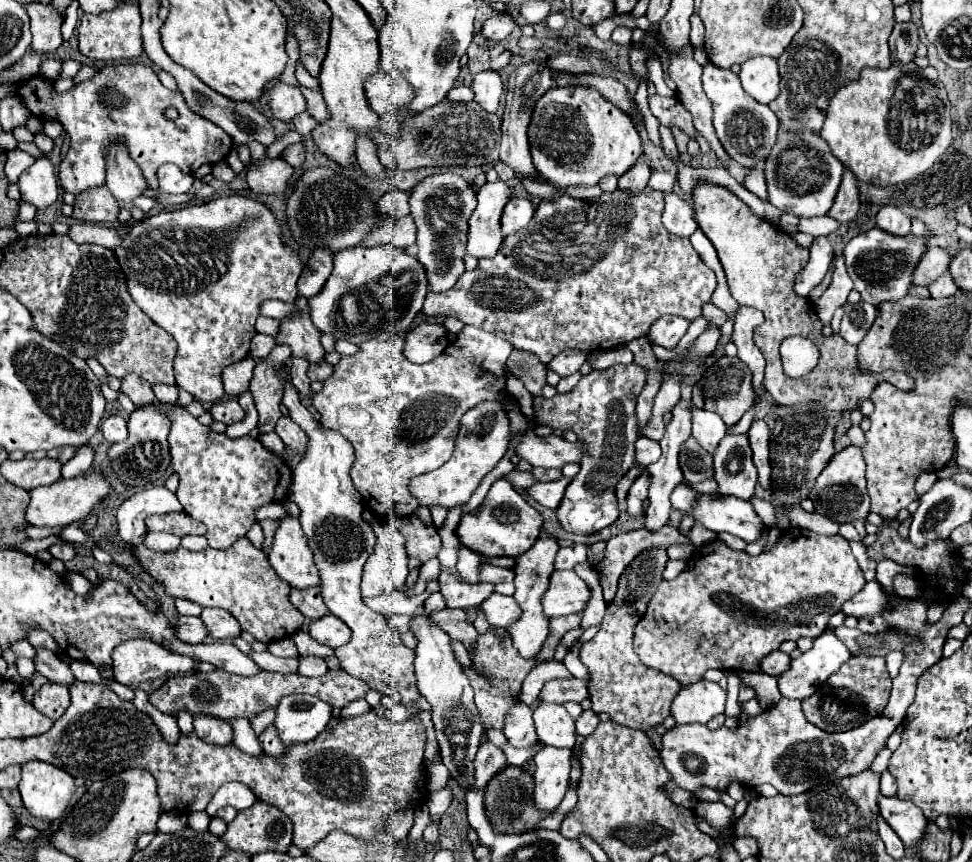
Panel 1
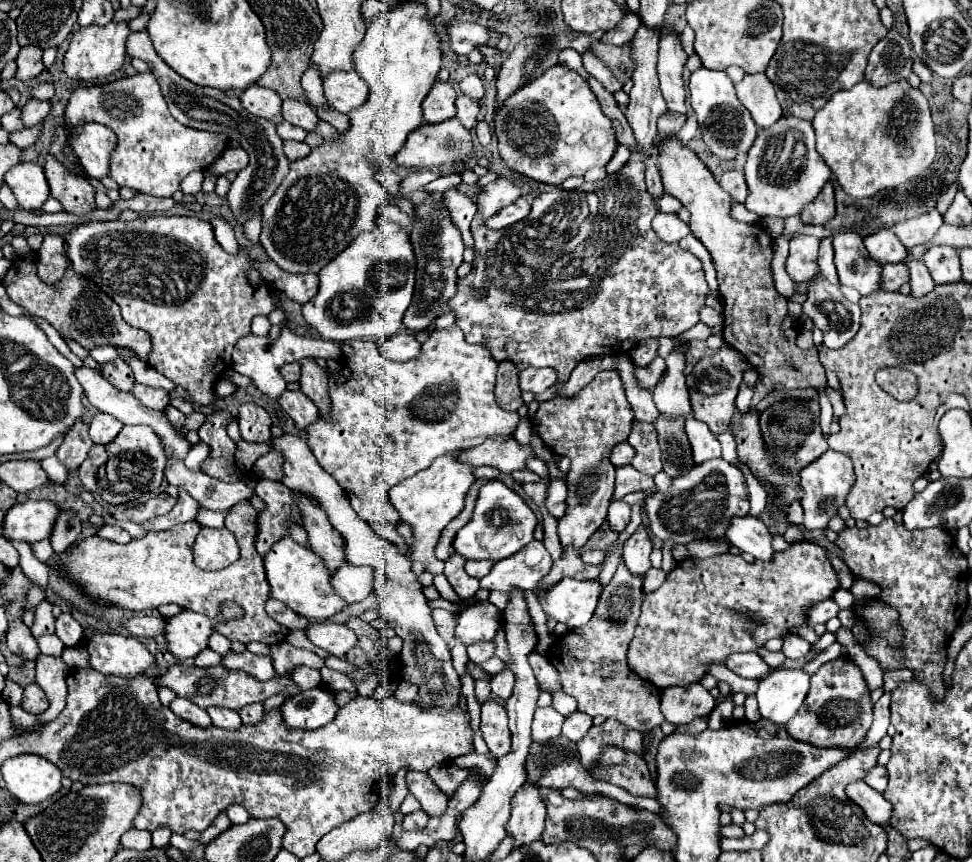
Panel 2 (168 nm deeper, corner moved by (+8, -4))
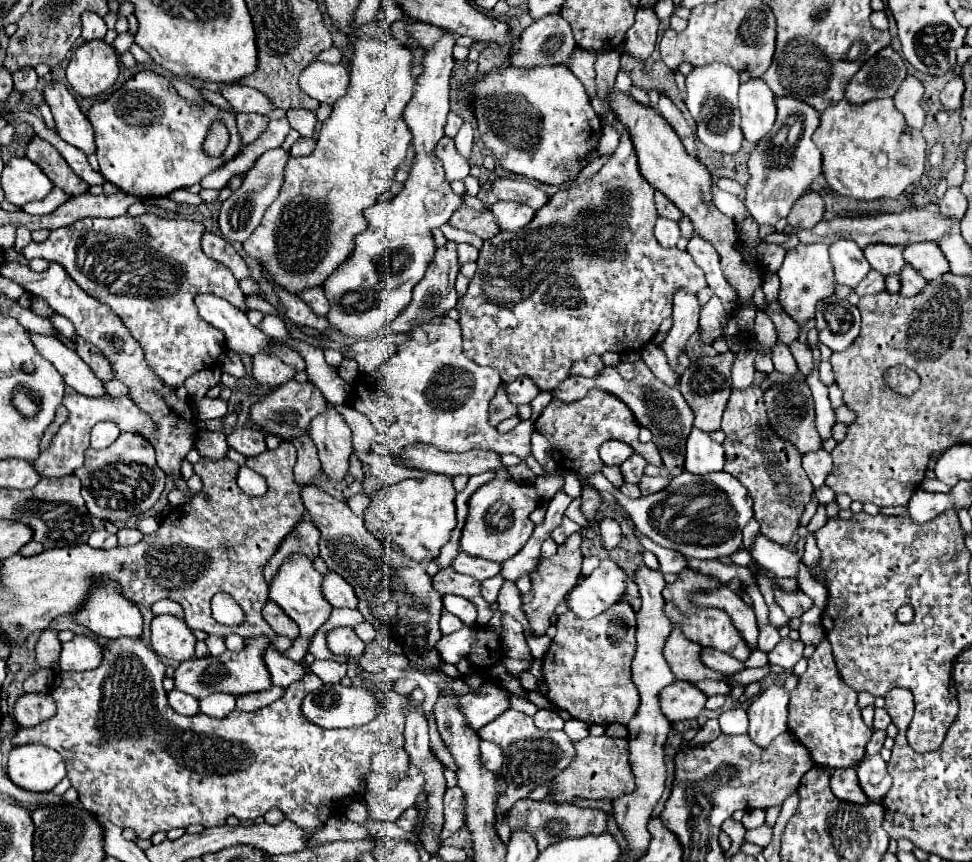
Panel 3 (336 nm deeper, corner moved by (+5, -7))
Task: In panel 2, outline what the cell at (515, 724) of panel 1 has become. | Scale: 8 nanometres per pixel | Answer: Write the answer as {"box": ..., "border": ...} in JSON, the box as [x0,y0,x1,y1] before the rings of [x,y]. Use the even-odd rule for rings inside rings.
{"box":[481,701,511,757],"border":[[[497,701],[481,705],[481,735],[495,757],[503,757],[511,751],[511,731],[507,727],[507,713]]]}

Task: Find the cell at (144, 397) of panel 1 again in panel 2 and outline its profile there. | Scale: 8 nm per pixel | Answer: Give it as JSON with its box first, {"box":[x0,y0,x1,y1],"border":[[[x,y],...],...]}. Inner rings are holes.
{"box":[99,359,133,391],"border":[[[113,359],[113,361],[105,363],[105,365],[99,365],[99,369],[101,369],[103,377],[111,385],[119,387],[121,391],[131,391],[131,387],[133,387],[133,371],[123,359]]]}

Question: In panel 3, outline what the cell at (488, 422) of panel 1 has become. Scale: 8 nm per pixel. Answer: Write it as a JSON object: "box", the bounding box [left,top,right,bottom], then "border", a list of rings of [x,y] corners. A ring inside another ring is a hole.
{"box":[366,472,456,563],"border":[[[428,472],[420,480],[410,478],[384,486],[366,508],[366,528],[396,552],[419,563],[430,561],[438,557],[440,548],[450,540],[450,532],[456,526],[454,498],[456,490],[452,478],[446,474]]]}

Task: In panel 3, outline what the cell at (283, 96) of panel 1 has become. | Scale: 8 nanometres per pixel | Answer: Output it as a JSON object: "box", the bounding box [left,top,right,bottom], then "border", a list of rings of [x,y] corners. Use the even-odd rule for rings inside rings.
{"box":[222,84,276,116],"border":[[[242,84],[224,86],[222,96],[234,106],[234,110],[244,112],[244,114],[254,112],[254,114],[270,116],[274,112],[274,108],[276,108],[274,102],[266,94],[262,94],[262,92],[258,92],[258,90],[250,88],[250,86],[242,86]]]}

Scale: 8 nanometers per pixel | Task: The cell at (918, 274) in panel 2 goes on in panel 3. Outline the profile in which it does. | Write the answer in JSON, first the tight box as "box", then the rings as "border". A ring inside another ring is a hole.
{"box":[900,266,928,296],"border":[[[904,266],[904,270],[902,270],[902,290],[900,290],[904,296],[916,296],[918,292],[924,290],[926,284],[928,282],[912,266]]]}

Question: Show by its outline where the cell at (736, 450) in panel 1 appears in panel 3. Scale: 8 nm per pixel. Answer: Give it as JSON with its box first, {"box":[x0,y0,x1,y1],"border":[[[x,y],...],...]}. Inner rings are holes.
{"box":[614,470,752,560],"border":[[[724,470],[702,474],[702,476],[682,472],[680,476],[670,480],[668,488],[664,488],[656,494],[650,494],[650,496],[640,496],[638,500],[628,500],[620,490],[614,496],[622,504],[622,508],[630,514],[632,522],[644,536],[648,536],[652,542],[656,542],[664,548],[678,550],[686,558],[712,560],[712,558],[734,554],[736,550],[742,548],[742,530],[748,524],[748,520],[752,518],[752,498],[748,496],[748,490],[742,486],[742,482],[738,482],[738,478],[734,478],[732,474],[728,474]]]}

